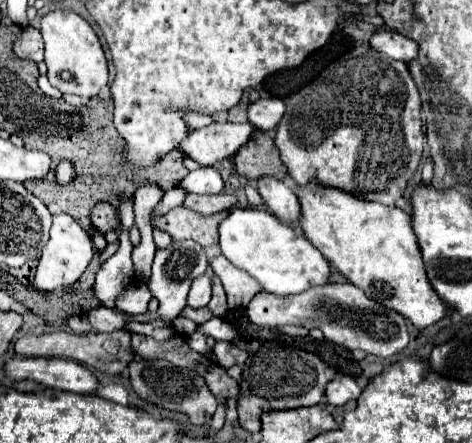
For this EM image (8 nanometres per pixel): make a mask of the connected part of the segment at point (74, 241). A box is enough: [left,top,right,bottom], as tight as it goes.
[34,214,94,292]

